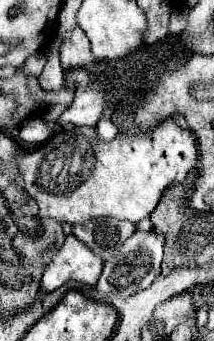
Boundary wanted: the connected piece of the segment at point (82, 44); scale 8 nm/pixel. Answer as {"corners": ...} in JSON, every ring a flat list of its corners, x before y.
{"corners":[[77,26,69,38,65,40,63,44,63,50,61,50,61,64,65,70,71,70,71,68,83,68,83,66,89,66,93,64,95,58,91,54,91,48,89,48,89,38,87,34]]}

